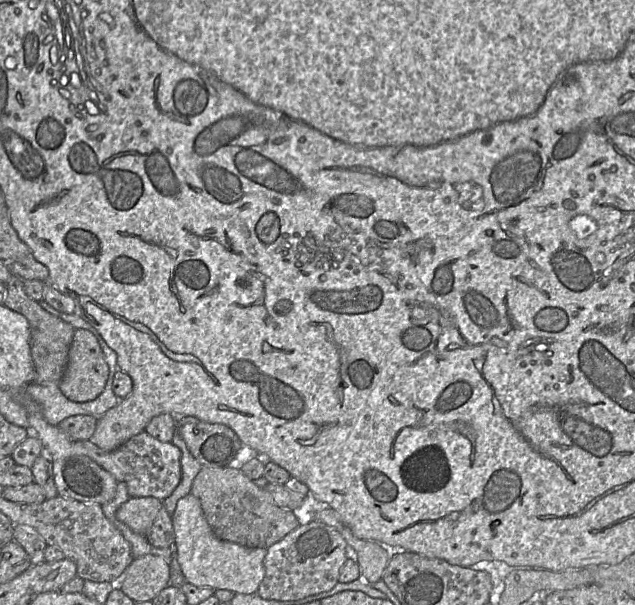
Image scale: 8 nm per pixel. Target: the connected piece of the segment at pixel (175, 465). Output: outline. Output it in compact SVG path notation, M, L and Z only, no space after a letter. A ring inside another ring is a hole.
M145 431L133 436L112 451L113 461L123 471L123 482L130 497L168 498L179 485L182 476L181 452L171 442L161 442Z

